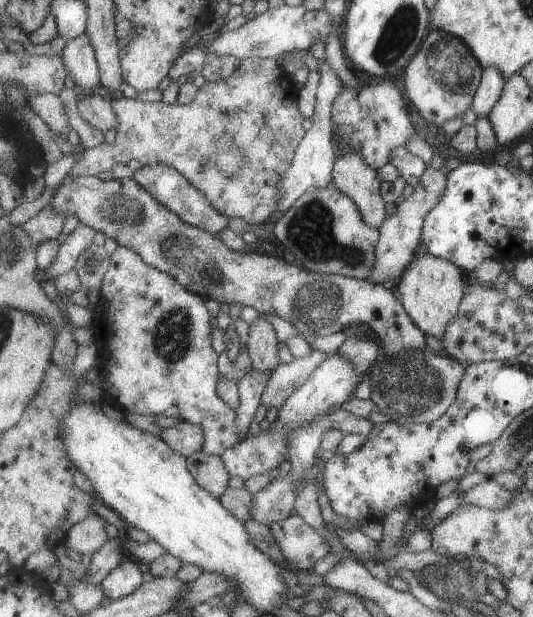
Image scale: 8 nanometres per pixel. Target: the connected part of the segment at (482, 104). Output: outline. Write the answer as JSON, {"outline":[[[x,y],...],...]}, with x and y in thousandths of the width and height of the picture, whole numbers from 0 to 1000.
{"outline":[[[910,110],[906,117],[906,130],[899,136],[899,149],[891,152],[891,162],[886,175],[897,191],[910,191],[925,182],[925,175],[932,172],[932,165],[940,160],[946,141],[953,130],[947,123],[940,123],[936,110]]]}

